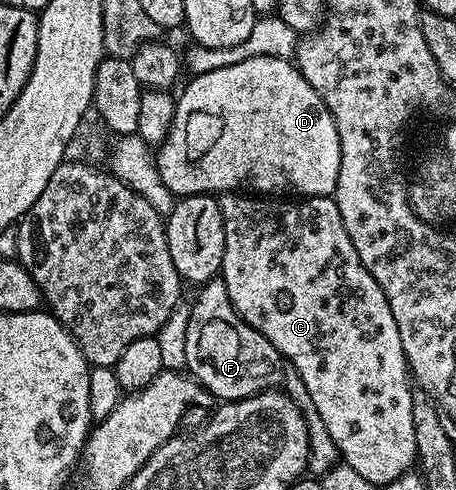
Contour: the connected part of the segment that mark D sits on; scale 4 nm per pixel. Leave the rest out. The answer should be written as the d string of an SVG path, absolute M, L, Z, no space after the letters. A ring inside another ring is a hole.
M256 56L190 81L177 96L174 123L154 157L173 196L218 195L246 187L260 195L335 194L341 171L337 127L325 101L291 60Z

